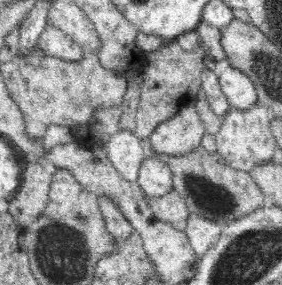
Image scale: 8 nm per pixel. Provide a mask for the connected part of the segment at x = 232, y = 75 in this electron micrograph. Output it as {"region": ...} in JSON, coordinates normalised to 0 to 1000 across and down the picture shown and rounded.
{"region":[[[812,228],[777,260],[773,277],[819,375],[872,389],[911,361],[915,330],[904,298],[855,246]]]}

